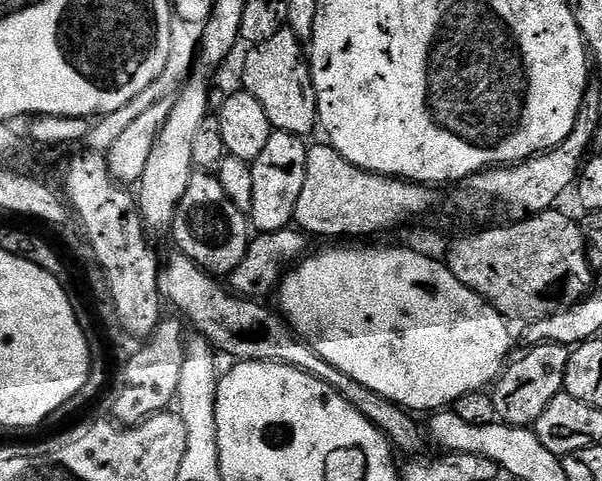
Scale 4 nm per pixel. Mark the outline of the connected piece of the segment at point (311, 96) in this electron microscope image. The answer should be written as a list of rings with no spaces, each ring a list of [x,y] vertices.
[[[284,29],[273,33],[269,41],[254,44],[248,51],[251,52],[241,59],[245,65],[242,90],[261,101],[261,109],[265,109],[265,117],[269,117],[274,130],[307,137],[311,130],[316,130],[319,110],[304,44],[292,31]]]

